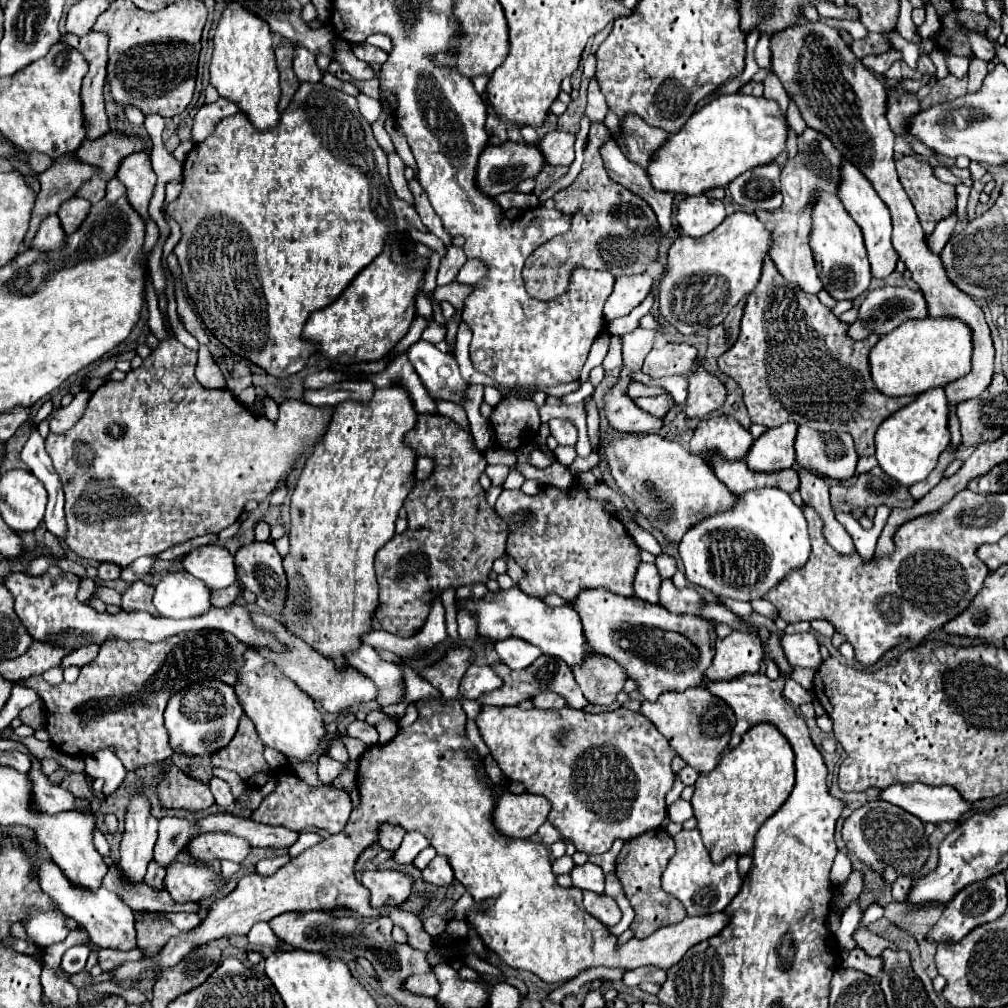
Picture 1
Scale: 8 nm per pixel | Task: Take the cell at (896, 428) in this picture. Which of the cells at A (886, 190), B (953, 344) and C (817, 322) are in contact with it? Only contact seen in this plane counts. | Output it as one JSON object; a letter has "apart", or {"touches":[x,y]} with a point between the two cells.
{"A":{"touches":[946,396]},"B":{"touches":[930,389]},"C":{"touches":[887,418]}}

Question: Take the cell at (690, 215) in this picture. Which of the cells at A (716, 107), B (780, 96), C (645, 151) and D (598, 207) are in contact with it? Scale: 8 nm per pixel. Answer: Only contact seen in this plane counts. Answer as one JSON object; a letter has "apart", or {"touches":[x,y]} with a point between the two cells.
{"A":{"touches":[695,194]},"B":"apart","C":"apart","D":"apart"}

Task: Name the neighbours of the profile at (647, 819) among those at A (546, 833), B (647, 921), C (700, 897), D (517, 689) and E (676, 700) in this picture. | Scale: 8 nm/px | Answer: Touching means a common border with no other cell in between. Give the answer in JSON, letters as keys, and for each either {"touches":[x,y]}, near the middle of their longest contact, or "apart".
{"A":{"touches":[554,828]},"B":{"touches":[644,832]},"C":"apart","D":{"touches":[500,706]},"E":{"touches":[659,731]}}

